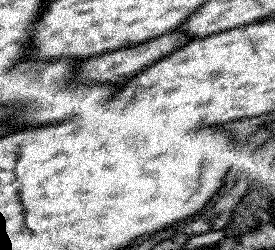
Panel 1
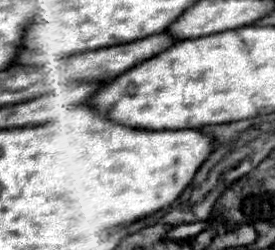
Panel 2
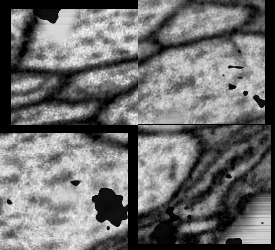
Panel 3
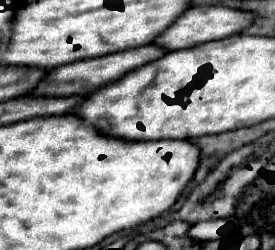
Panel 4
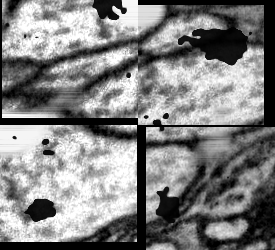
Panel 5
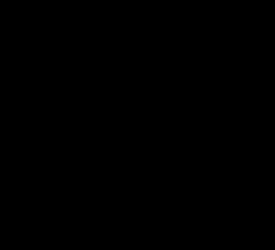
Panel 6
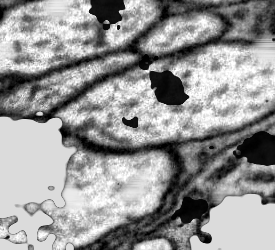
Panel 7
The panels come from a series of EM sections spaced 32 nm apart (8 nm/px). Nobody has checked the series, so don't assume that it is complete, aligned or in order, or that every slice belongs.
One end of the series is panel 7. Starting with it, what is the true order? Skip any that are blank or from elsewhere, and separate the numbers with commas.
7, 5, 4, 3, 2, 1

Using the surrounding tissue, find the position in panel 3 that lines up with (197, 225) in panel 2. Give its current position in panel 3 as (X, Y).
(194, 225)

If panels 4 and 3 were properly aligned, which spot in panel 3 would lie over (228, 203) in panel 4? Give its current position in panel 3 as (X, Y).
(223, 197)

